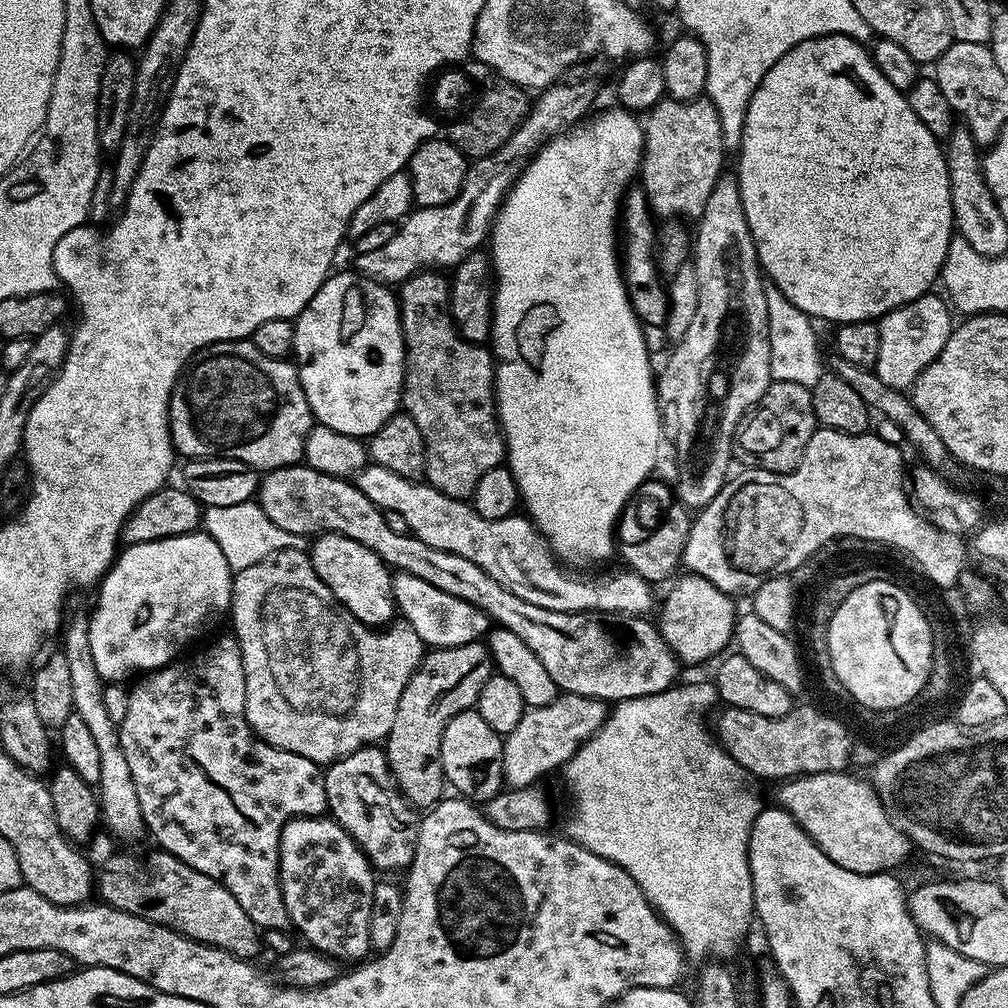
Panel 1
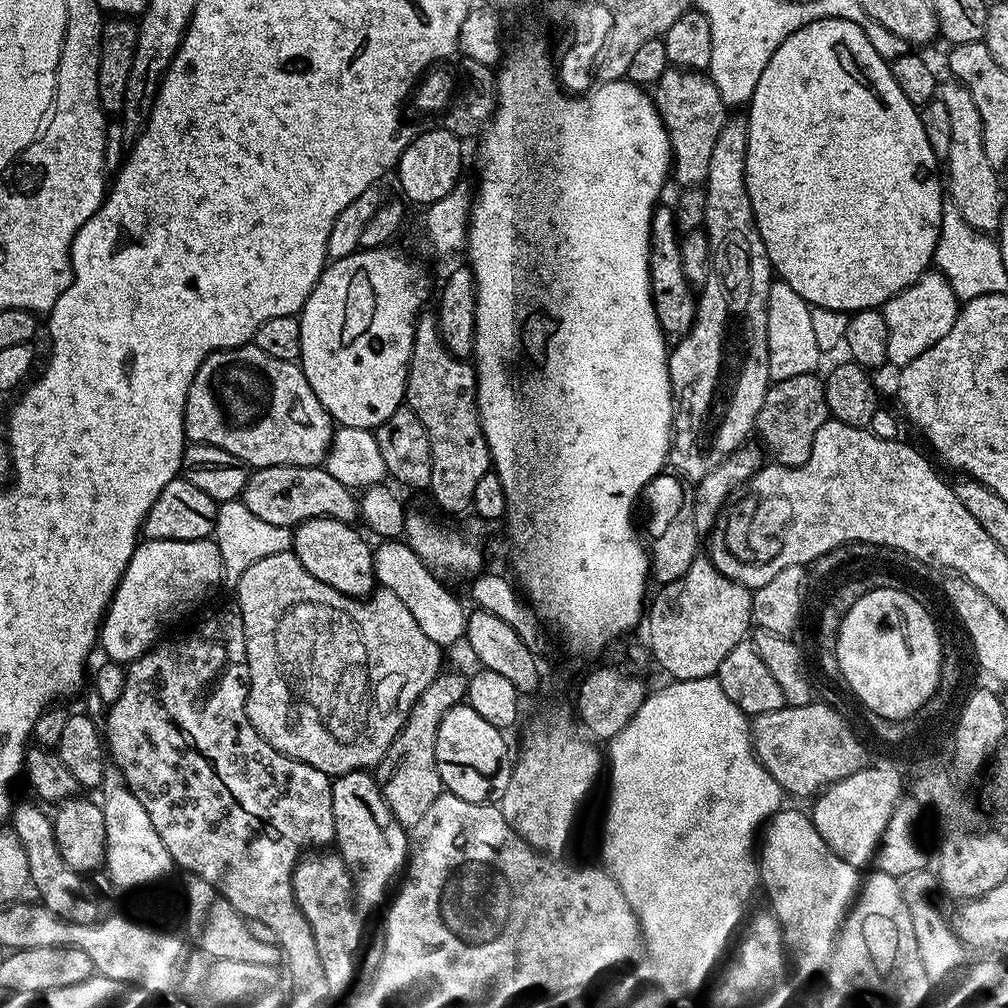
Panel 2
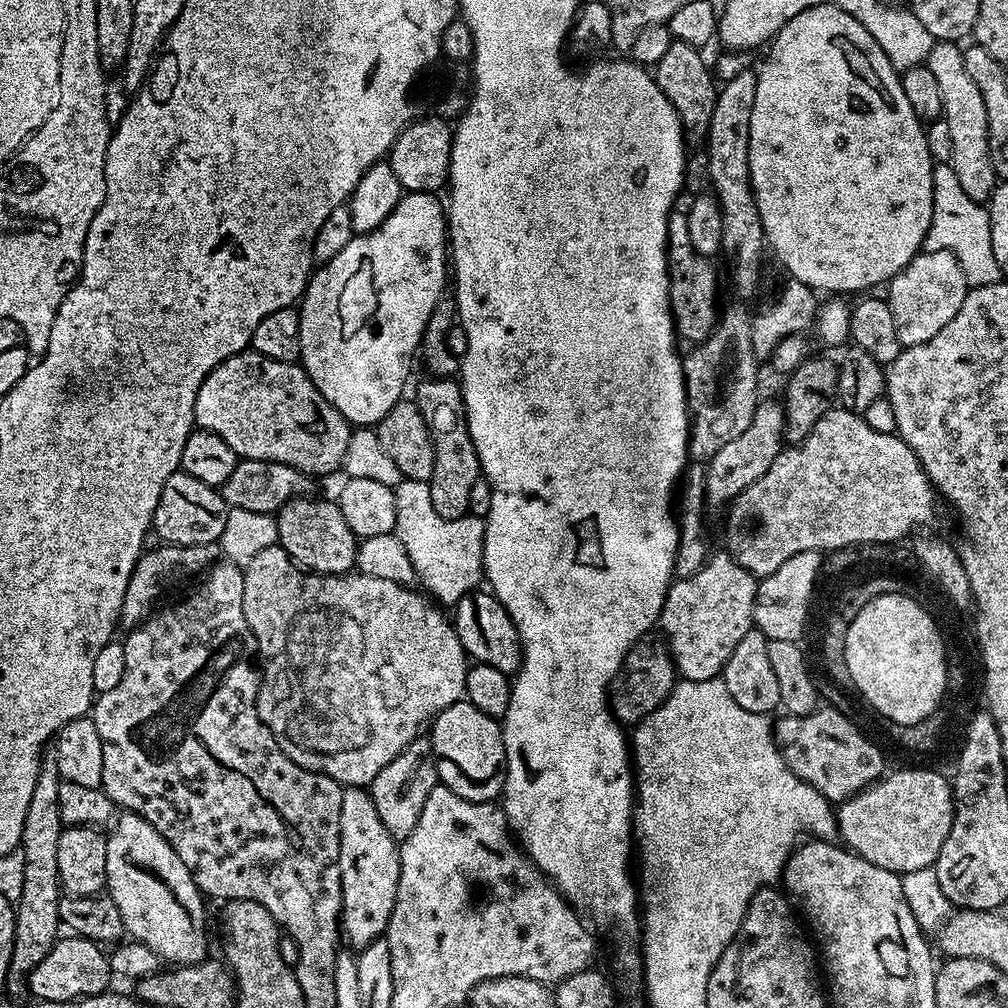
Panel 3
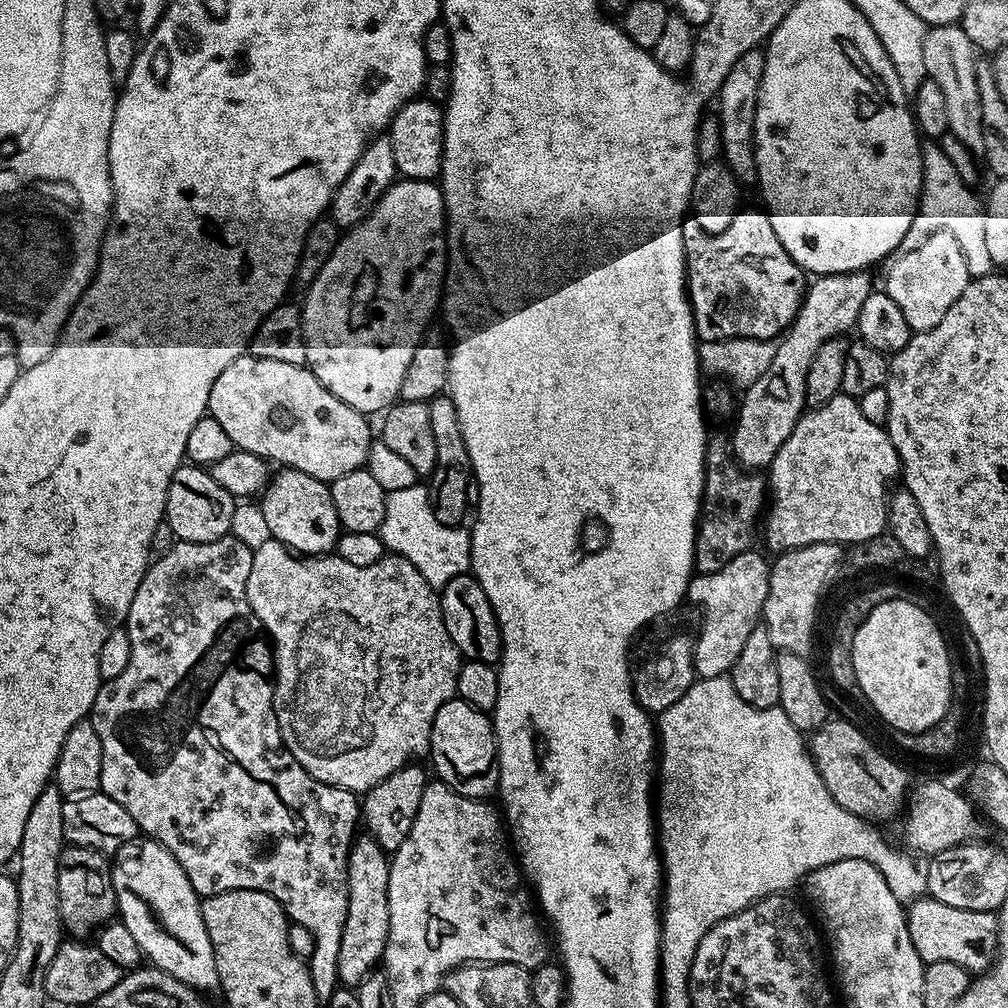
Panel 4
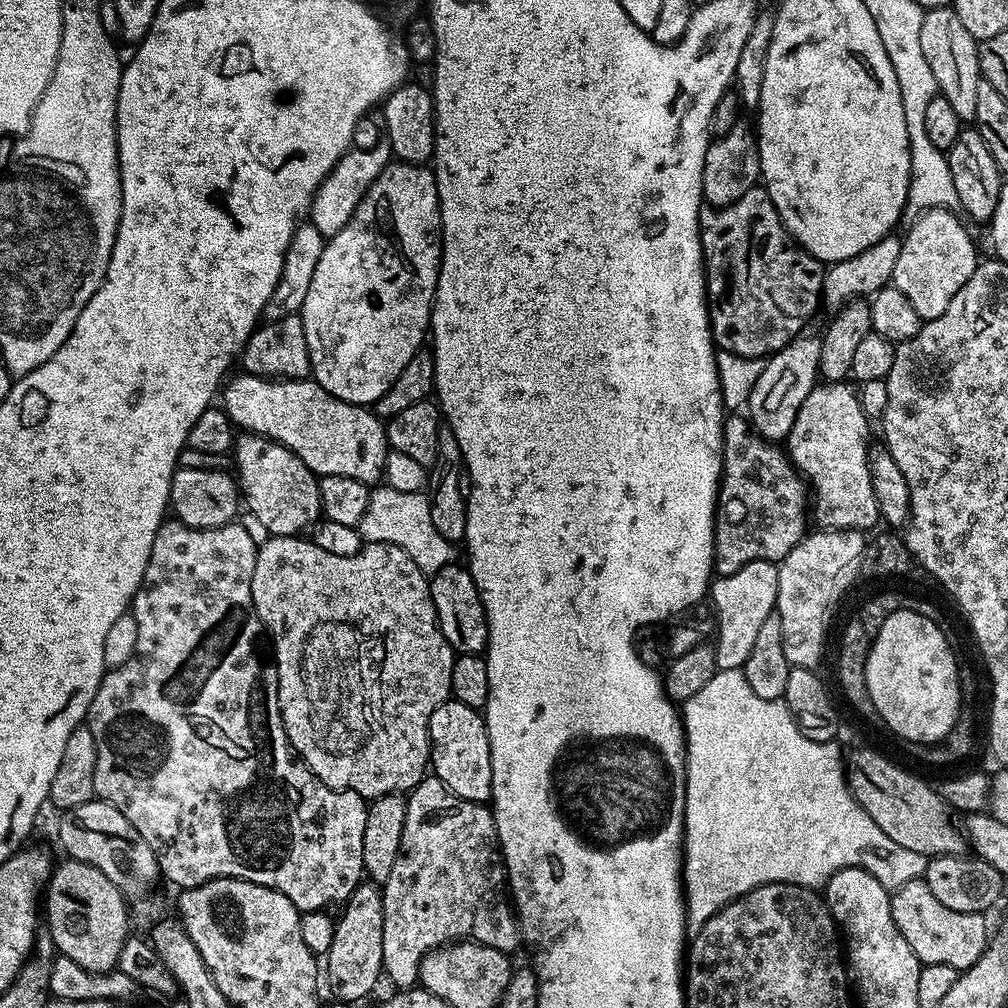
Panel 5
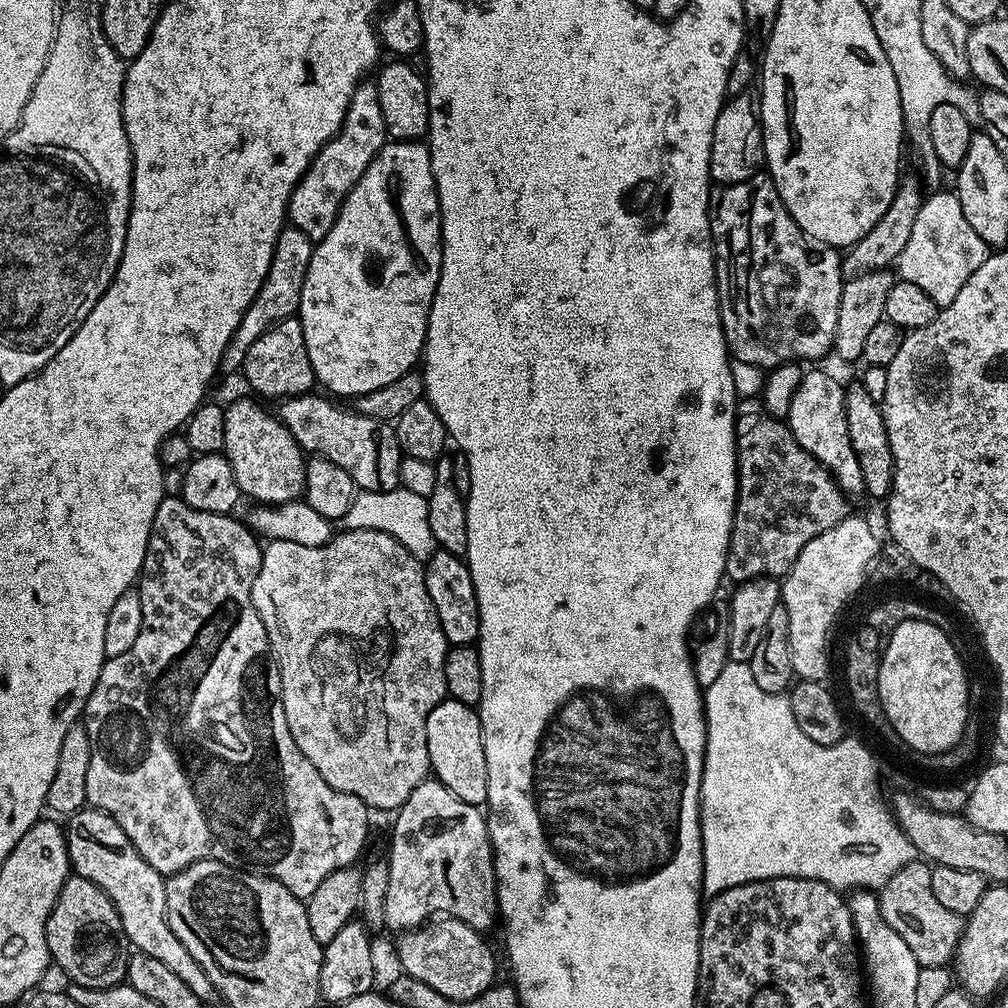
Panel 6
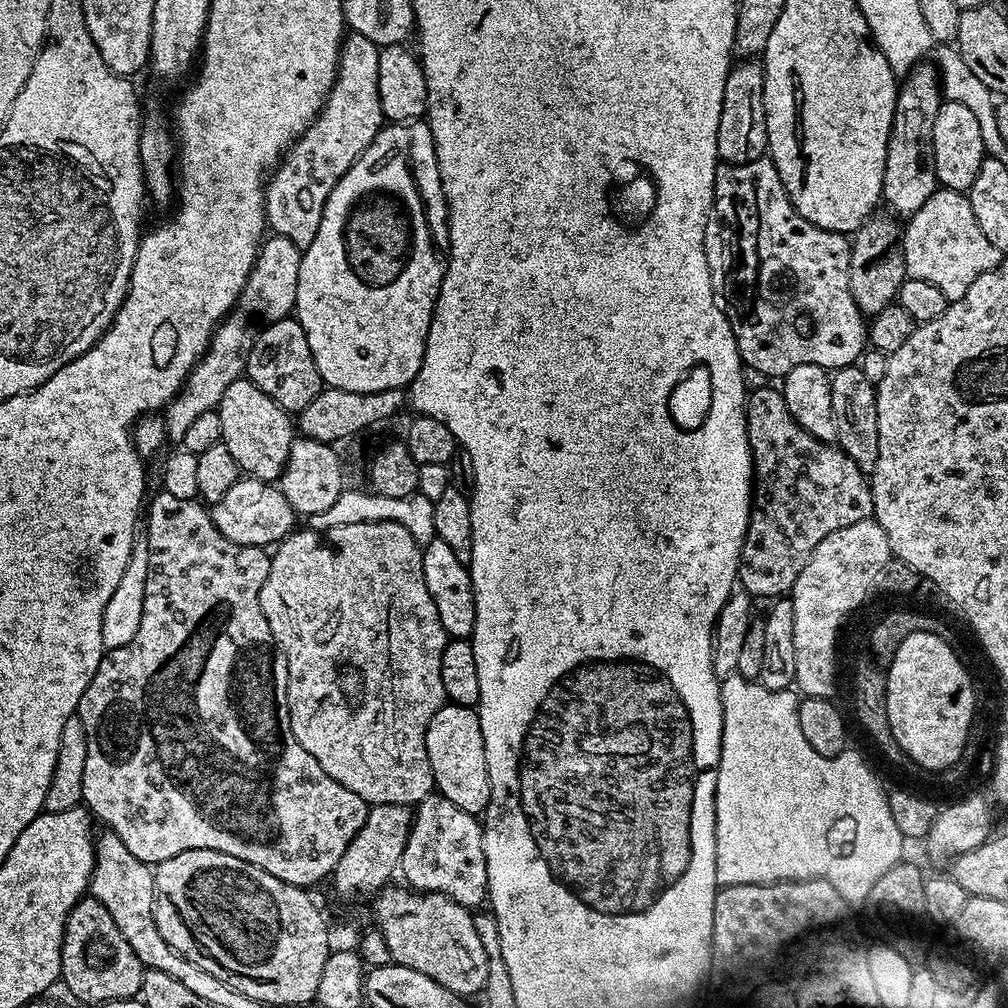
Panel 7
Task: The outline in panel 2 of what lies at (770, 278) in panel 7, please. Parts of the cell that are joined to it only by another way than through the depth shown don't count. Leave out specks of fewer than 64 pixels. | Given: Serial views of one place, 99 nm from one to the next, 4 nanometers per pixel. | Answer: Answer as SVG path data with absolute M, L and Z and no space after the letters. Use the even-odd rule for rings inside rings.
M657 206L652 209L652 235L648 242L648 273L650 290L660 329L669 337L679 338L692 328L698 307L693 285L689 284L680 265L681 233L676 227L676 214L671 207Z

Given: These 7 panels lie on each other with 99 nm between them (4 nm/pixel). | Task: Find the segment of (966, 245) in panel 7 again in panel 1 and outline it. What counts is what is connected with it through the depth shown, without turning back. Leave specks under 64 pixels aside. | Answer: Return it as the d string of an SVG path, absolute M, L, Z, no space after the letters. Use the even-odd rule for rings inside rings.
M919 296L914 298L914 302L890 310L880 317L878 323L882 346L878 348L878 362L874 371L882 382L886 382L886 386L911 389L918 374L922 374L922 370L926 370L926 366L930 366L930 362L942 354L942 346L946 346L954 327L954 312L949 301L940 296Z

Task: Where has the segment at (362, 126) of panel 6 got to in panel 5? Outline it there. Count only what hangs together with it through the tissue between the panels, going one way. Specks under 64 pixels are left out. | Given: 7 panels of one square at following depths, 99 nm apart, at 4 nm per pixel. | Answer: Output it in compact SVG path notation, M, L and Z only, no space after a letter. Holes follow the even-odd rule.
M379 139L369 148L359 148L359 146L349 148L332 172L318 186L312 204L308 208L307 219L314 226L318 226L318 230L325 238L338 234L338 230L347 226L354 210L358 210L358 202L362 202L366 190L370 190L378 174L382 174L384 167L393 159L388 139Z

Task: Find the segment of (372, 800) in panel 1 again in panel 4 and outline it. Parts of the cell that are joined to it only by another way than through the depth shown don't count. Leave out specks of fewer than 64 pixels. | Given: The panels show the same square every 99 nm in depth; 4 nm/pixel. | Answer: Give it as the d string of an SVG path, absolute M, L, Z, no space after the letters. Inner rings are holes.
M367 834L357 835L348 855L348 905L346 926L342 926L342 950L338 950L338 978L344 986L359 986L367 976L377 971L383 961L386 942L390 934L390 856Z

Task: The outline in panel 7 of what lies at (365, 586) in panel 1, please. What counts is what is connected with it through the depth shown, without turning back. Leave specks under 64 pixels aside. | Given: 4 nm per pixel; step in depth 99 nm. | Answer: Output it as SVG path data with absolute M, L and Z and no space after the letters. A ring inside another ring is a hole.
M241 378L226 386L226 394L222 394L218 409L222 422L222 443L234 462L238 462L244 476L253 476L269 482L279 481L290 454L290 446L294 439L294 420L285 412L274 398L262 394L252 381Z

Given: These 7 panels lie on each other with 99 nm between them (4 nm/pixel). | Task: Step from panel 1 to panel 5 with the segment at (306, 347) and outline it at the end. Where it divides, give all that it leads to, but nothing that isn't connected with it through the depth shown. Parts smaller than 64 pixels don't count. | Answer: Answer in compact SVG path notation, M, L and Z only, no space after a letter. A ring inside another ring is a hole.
M389 162L378 174L378 178L366 190L362 202L358 202L358 210L350 218L350 222L338 234L327 237L322 258L318 258L318 266L314 270L314 278L310 282L310 290L306 294L306 302L302 309L302 319L306 330L306 346L310 350L310 362L312 363L311 375L316 383L321 384L334 398L345 400L351 404L372 406L406 370L410 358L414 358L421 351L423 342L430 332L432 318L432 301L436 298L436 283L440 273L440 254L442 251L442 233L440 231L440 199L438 198L438 186L436 185L436 173L431 167L424 164L405 164L403 162Z

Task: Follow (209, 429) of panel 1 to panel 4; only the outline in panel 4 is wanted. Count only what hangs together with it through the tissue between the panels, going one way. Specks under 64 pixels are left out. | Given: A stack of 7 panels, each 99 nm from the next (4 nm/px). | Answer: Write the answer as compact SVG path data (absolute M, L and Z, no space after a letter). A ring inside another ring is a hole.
M251 354L238 357L218 374L210 389L207 415L225 428L236 448L325 482L363 469L374 441L369 417L346 406L342 398L334 398L311 368Z

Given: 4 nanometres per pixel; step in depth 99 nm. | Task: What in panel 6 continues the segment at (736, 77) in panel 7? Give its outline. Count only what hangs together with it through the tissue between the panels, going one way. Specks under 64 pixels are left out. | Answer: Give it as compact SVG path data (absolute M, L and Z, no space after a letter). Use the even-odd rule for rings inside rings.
M752 94L731 97L714 122L714 134L710 142L709 177L720 186L746 182L761 171L763 164L764 127L760 124L759 99Z

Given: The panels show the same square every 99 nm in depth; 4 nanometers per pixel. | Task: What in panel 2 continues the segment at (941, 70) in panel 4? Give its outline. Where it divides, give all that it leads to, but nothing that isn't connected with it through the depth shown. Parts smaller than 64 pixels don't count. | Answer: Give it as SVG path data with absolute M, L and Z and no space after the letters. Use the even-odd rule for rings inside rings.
M945 79L938 88L938 98L946 105L950 114L950 154L946 157L946 192L951 203L979 232L995 233L1000 226L1000 219L1006 204L1000 197L1000 180L998 169L990 166L986 159L986 150L982 142L982 114L978 114L978 106L974 98L970 98L970 90L959 80Z

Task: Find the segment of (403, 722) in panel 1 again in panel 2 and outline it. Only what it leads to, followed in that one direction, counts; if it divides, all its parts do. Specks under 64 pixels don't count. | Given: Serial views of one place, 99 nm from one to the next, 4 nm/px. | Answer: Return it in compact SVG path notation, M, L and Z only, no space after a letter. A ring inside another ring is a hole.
M440 671L434 682L430 682L430 686L422 690L402 730L394 738L394 742L390 742L390 750L386 750L386 754L374 769L375 778L386 798L386 806L390 806L390 814L394 814L396 821L406 830L418 826L426 810L430 810L430 806L434 806L440 796L442 785L436 761L438 726L442 718L446 718L448 711L461 703L467 695L468 676L465 673Z

